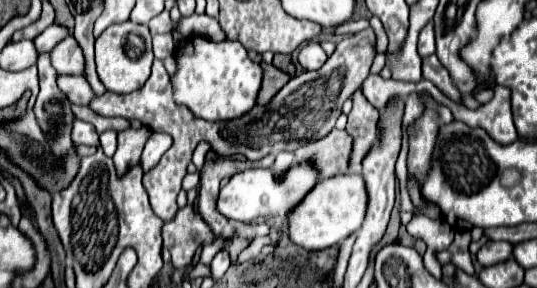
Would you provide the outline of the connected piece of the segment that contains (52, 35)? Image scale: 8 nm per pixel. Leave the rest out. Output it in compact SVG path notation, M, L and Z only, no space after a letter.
M53 24L53 26L49 26L45 32L41 32L35 40L33 40L33 44L37 46L37 52L39 54L43 54L43 52L49 52L59 40L63 40L67 36L67 30L63 28L63 26L57 26L57 24Z

